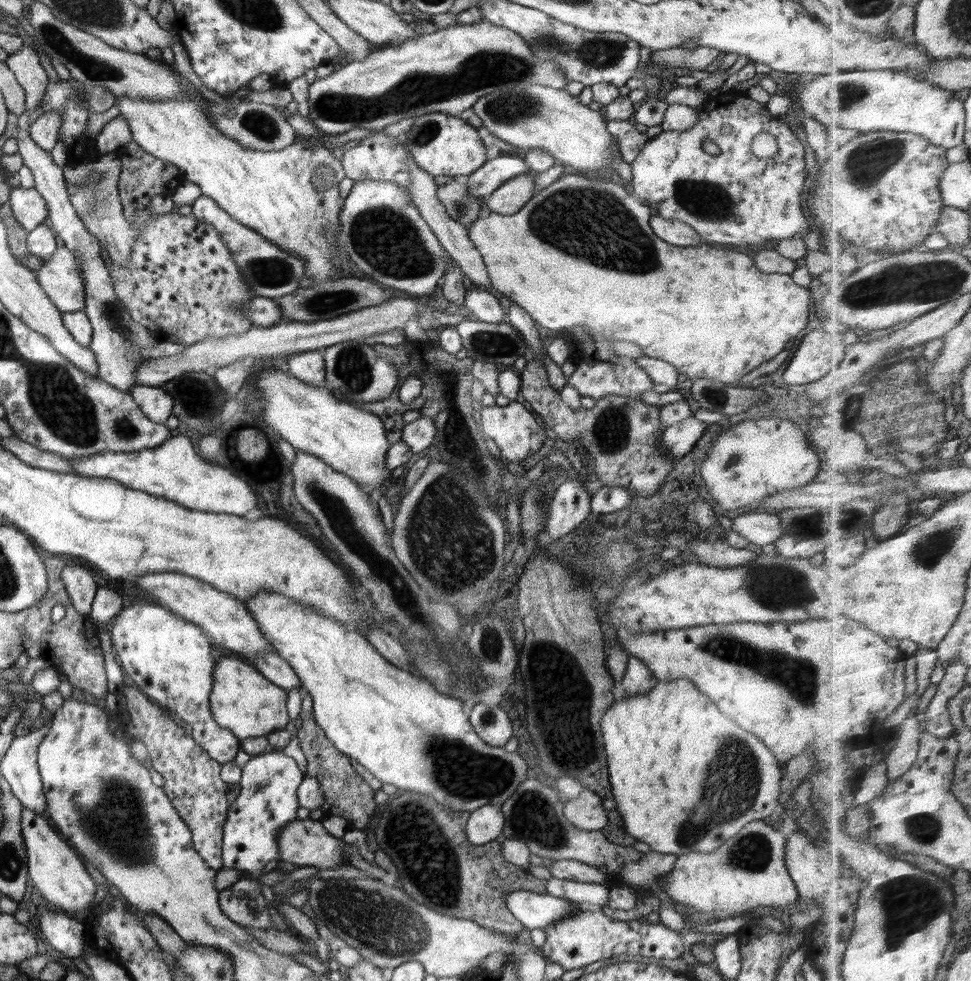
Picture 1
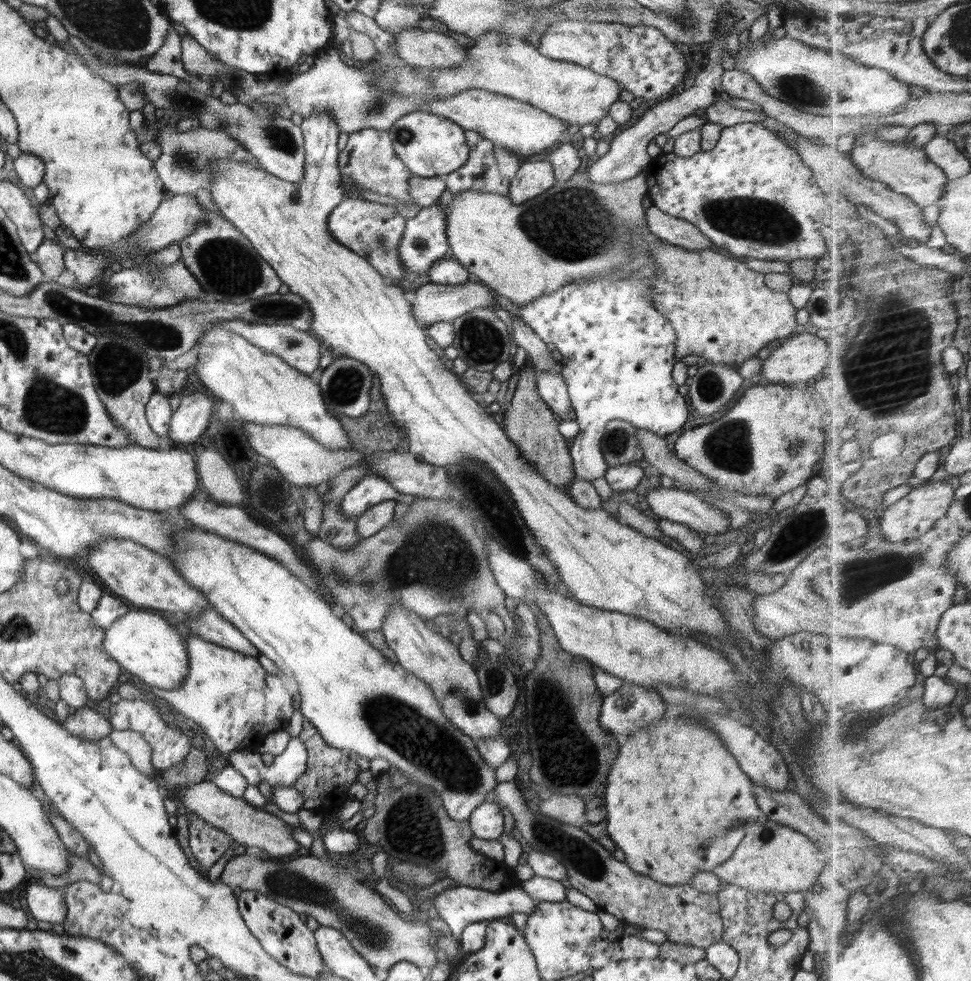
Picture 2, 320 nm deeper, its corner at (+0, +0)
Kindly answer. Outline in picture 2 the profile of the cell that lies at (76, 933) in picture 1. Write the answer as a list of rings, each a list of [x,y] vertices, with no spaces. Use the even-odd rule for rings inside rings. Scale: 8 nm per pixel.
[[[35,883],[26,888],[26,906],[34,918],[50,924],[65,924],[68,910],[62,890]]]

